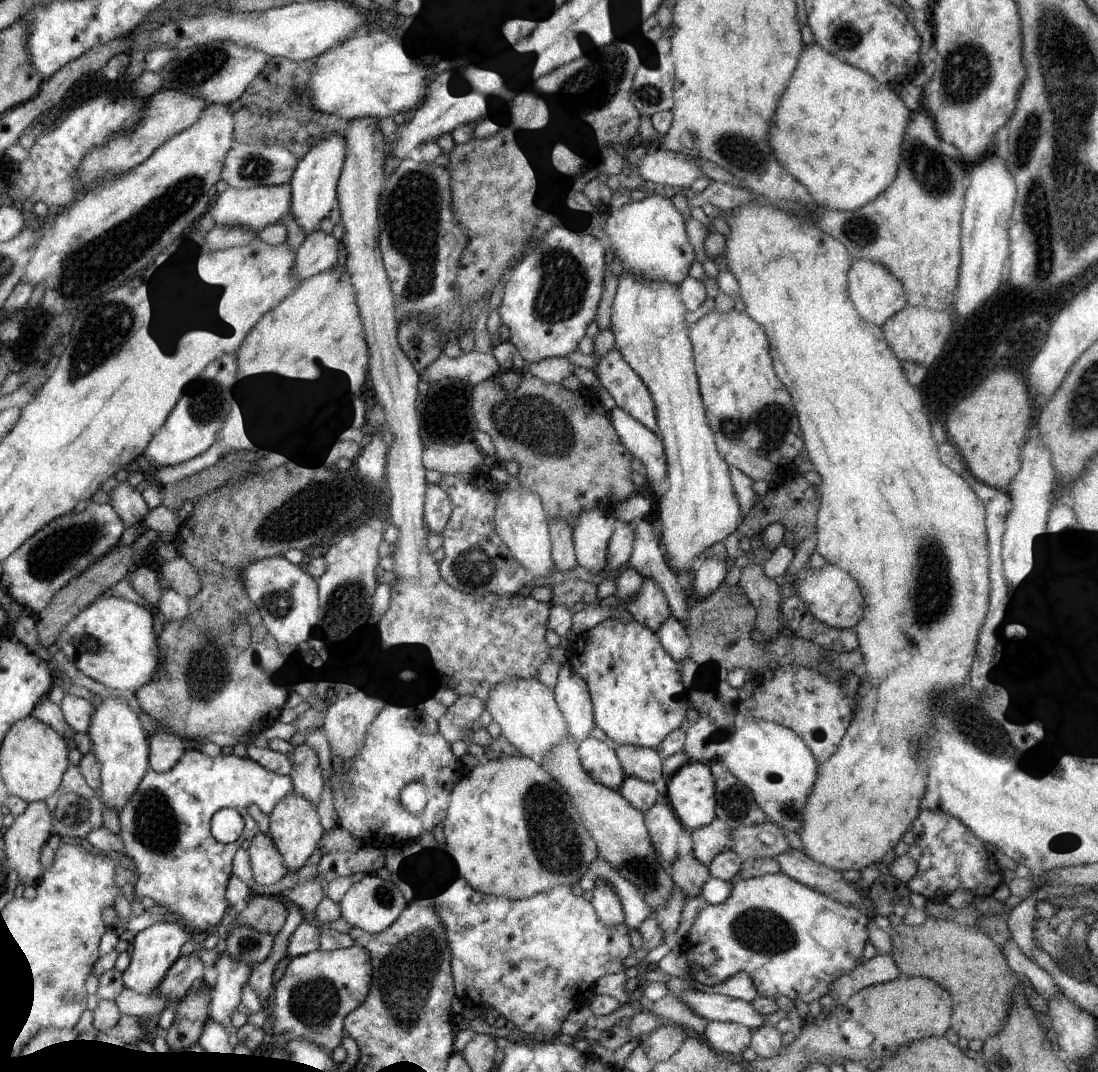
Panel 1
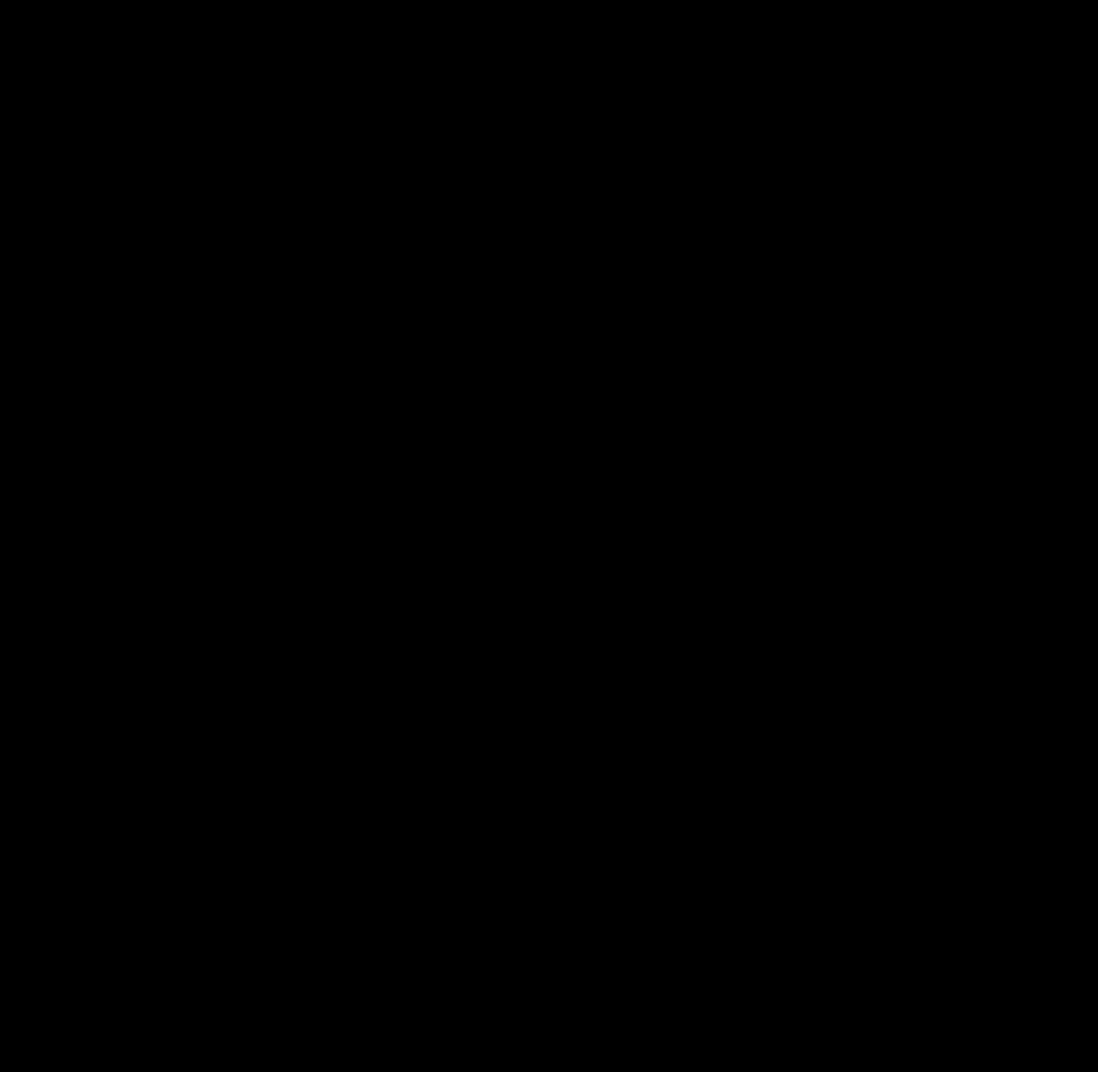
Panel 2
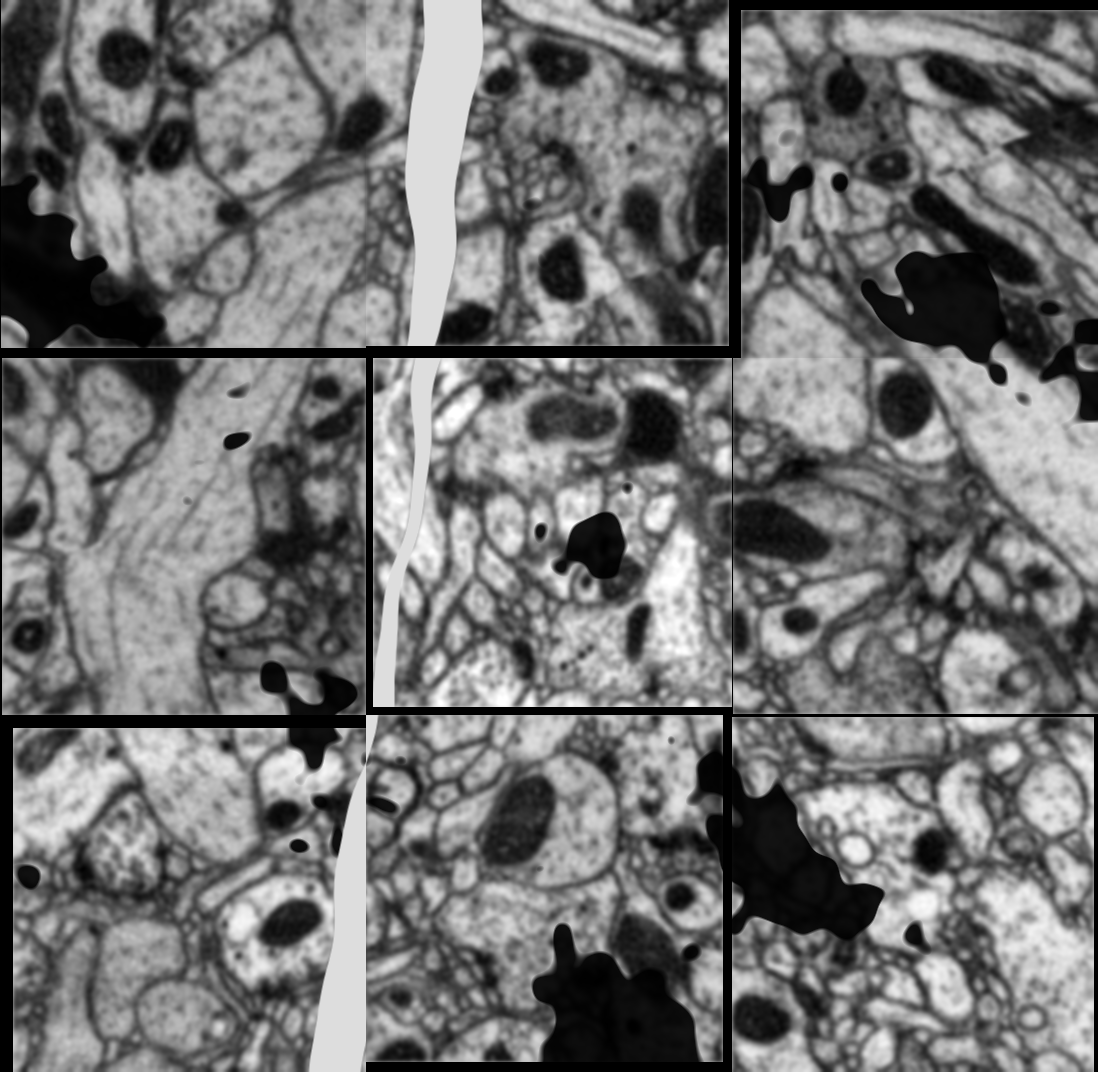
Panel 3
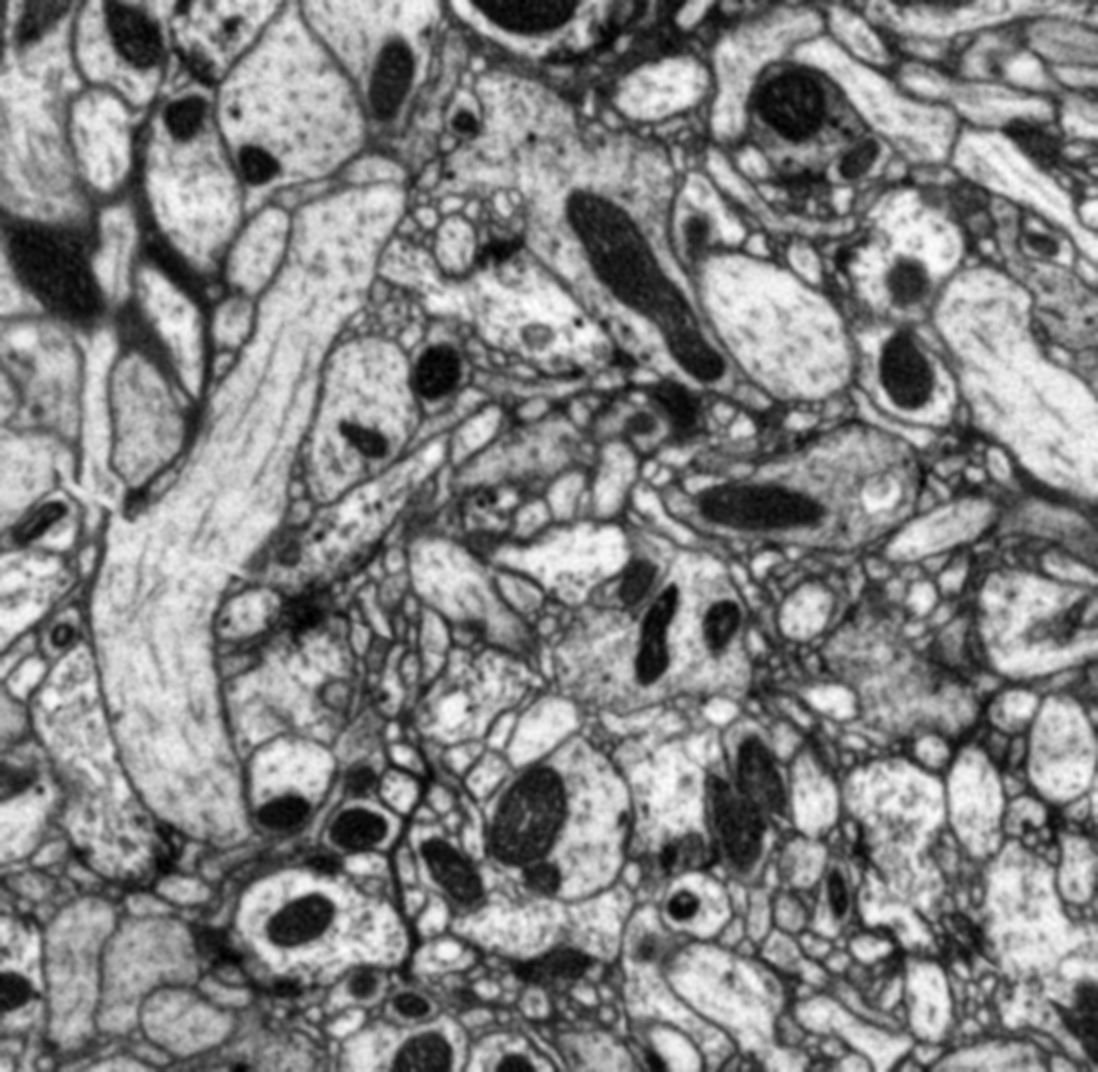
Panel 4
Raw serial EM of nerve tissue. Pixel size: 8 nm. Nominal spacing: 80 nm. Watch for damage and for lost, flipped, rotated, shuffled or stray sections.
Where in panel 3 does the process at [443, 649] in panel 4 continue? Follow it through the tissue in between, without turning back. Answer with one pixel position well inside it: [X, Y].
[406, 593]

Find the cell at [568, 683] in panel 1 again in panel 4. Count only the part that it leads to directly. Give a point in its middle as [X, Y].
[500, 728]

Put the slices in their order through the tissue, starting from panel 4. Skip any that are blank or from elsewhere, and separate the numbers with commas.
4, 3, 1

